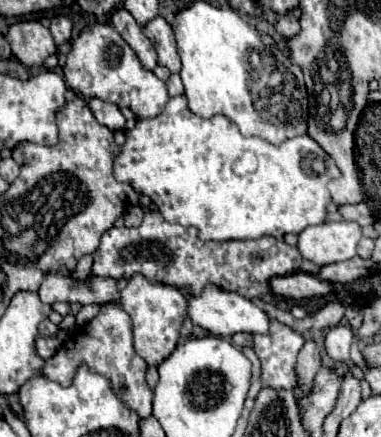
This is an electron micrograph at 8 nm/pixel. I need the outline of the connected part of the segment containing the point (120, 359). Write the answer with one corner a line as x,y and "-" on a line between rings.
102,305
100,313
64,343
54,357
46,361
44,375
62,387
68,387
78,371
80,365
86,365
92,373
100,373
102,377
110,379
116,397
132,411
138,413
140,419
148,419
152,415
152,389
146,387
146,361
136,355
132,347
132,321
128,313
114,305

